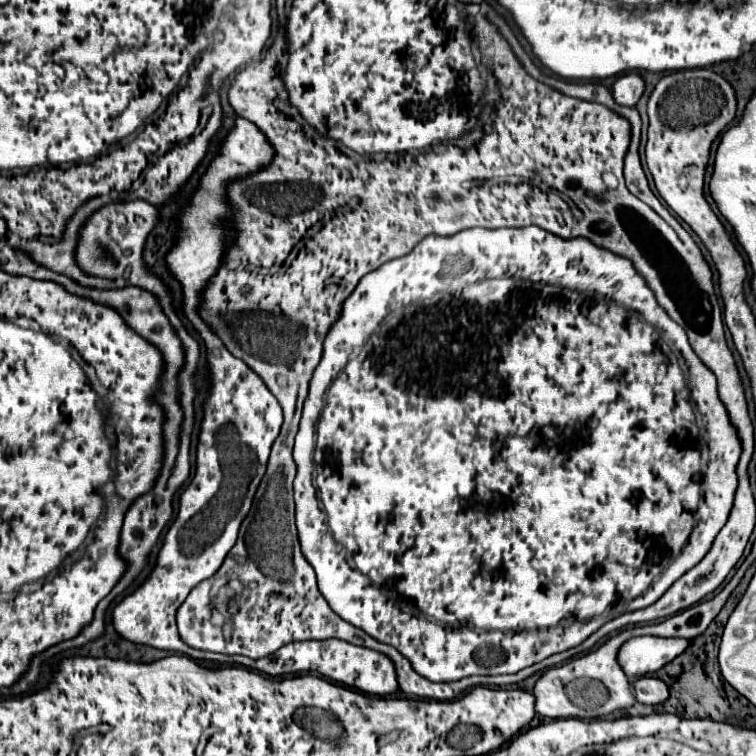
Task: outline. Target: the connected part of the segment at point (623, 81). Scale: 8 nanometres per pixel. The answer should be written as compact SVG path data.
M639 72L623 74L613 84L613 96L615 96L617 104L623 104L623 106L635 106L637 100L641 98L643 90L645 90L645 80Z

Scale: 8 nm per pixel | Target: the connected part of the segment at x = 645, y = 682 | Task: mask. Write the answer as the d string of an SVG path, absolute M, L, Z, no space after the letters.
M639 678L635 682L635 698L641 704L661 704L669 698L669 690L665 686L665 682L661 682L659 678Z

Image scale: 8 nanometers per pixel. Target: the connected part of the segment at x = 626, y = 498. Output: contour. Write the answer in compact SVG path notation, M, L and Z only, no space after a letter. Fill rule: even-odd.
M531 226L519 230L469 228L449 238L435 234L423 238L411 254L395 258L383 264L383 268L363 276L349 304L343 304L341 318L325 338L325 354L311 378L295 438L295 512L299 542L303 556L317 574L319 590L333 612L371 638L397 648L419 676L431 682L453 682L473 674L515 674L551 654L581 644L607 620L627 612L629 602L639 592L647 592L651 584L655 584L655 590L667 590L707 554L733 506L737 488L735 464L741 454L741 444L717 396L713 372L695 356L683 328L659 308L655 294L635 272L631 260L595 248L587 238L559 240ZM671 344L687 364L687 378L669 348ZM693 406L703 416L705 444L709 448L705 466L701 466L701 452L697 448L699 426Z

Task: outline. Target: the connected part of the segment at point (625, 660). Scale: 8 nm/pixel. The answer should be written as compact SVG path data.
M637 636L619 648L617 662L627 676L645 676L669 664L673 658L685 652L687 646L689 640L685 638Z

